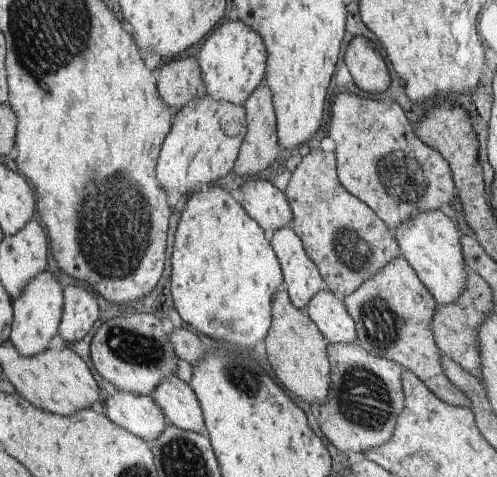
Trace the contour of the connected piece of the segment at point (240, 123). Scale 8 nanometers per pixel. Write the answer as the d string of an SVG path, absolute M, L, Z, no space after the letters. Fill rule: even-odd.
M207 94L203 99L195 99L186 104L182 110L175 113L174 124L166 142L163 143L162 151L156 168L158 179L169 195L191 194L195 188L203 183L216 182L218 178L227 176L233 171L242 150L243 141L248 131L248 118L246 108L227 101L218 101Z

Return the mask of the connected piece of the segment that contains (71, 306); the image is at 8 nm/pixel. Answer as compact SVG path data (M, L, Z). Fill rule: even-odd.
M77 284L64 287L64 311L59 336L67 344L83 340L101 318L101 308L93 291Z

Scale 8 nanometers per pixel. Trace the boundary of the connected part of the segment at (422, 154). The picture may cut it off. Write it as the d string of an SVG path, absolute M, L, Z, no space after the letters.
M347 91L337 93L332 104L328 136L336 144L334 152L338 158L341 184L353 196L358 196L366 202L390 230L401 223L406 223L407 219L414 219L414 216L421 215L422 212L447 208L447 204L458 195L453 173L450 172L446 160L443 160L443 156L434 148L423 144L423 141L414 135L414 124L411 124L411 116L403 112L403 104L387 100L379 102Z

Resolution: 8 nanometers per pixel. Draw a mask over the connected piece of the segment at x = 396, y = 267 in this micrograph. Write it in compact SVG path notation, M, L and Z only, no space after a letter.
M401 255L385 264L353 294L343 299L358 326L358 338L363 348L373 356L391 359L414 373L439 400L450 405L469 407L468 398L451 384L442 368L440 352L431 330L435 306L431 293Z

